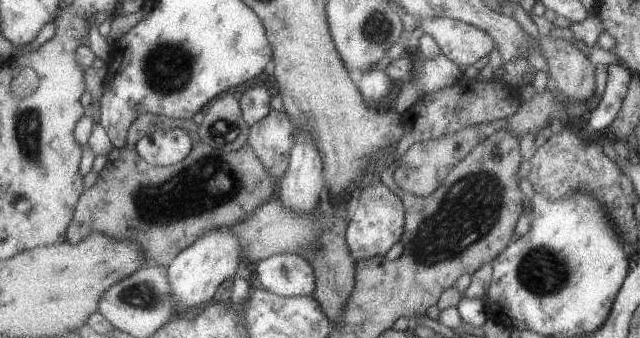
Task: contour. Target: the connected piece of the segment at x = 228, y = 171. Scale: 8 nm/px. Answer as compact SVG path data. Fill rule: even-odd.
M144 114L138 118L129 129L125 146L120 149L114 147L108 153L107 166L98 175L96 184L84 191L76 204L74 218L67 229L67 242L77 244L90 232L100 232L116 240L118 238L134 240L142 246L149 265L161 265L167 268L182 250L198 242L198 238L202 238L204 234L216 228L229 228L236 222L242 222L260 204L264 204L266 200L277 195L272 174L268 172L268 168L264 168L264 164L248 142L235 152L218 151L200 141L198 125L194 122L172 120L178 126L176 129L186 131L191 137L192 149L187 158L164 167L150 165L138 155L137 143L140 140L140 134L147 136L150 134L150 128L156 128L156 120L162 120L162 116L154 116L154 122L150 114Z

